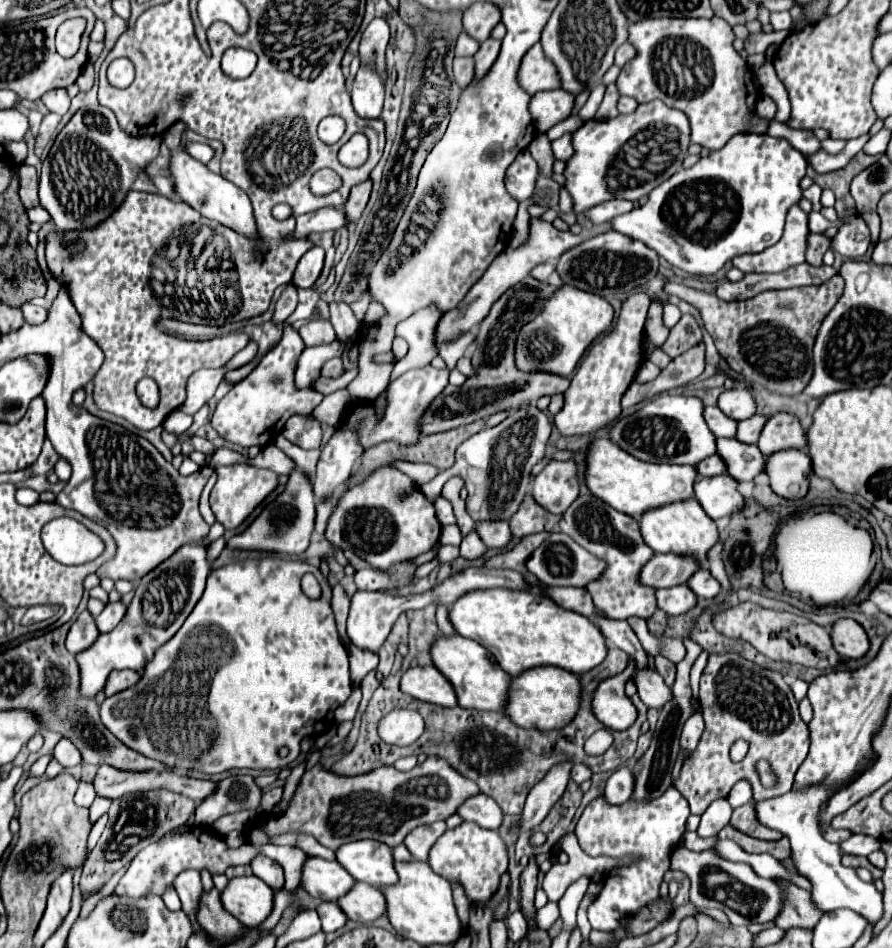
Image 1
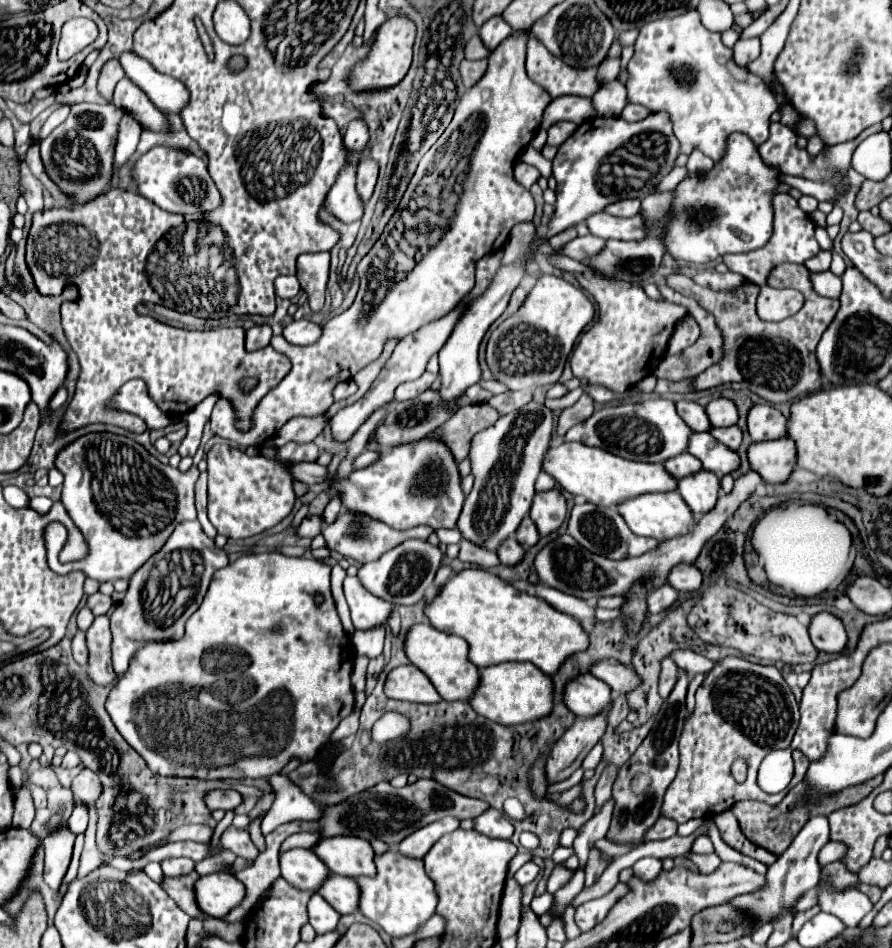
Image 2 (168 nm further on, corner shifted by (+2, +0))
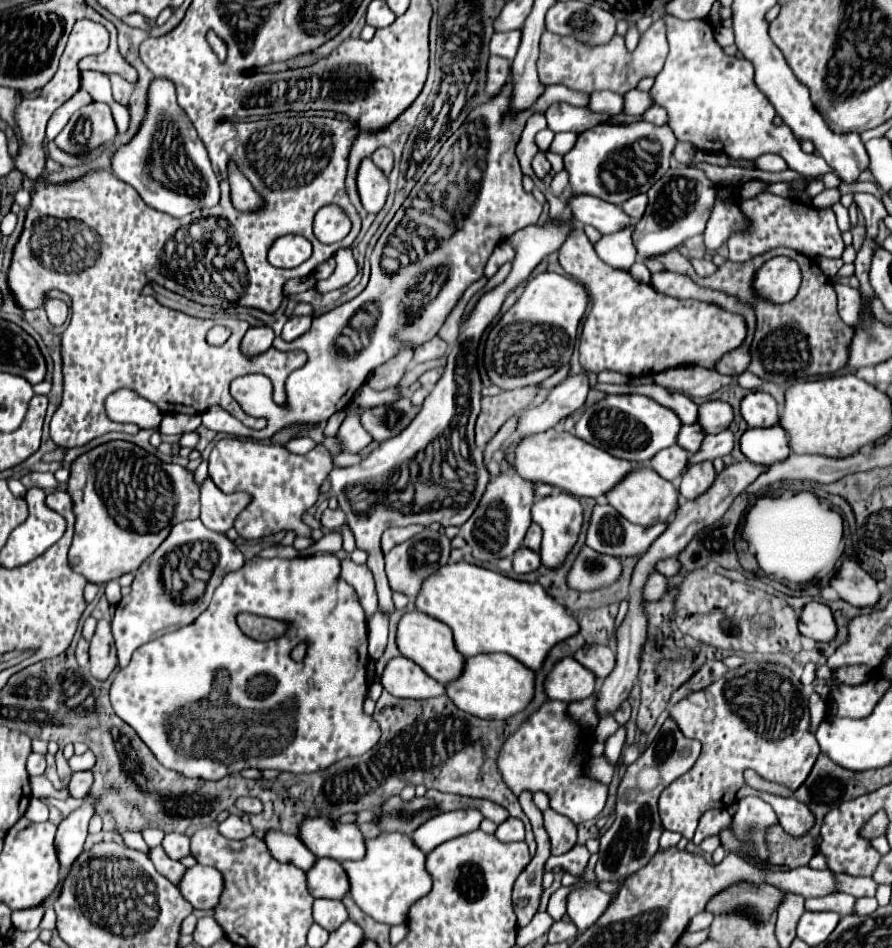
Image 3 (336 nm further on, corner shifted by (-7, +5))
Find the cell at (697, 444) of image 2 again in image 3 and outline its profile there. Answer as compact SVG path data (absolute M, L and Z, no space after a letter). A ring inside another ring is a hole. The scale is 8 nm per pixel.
M699 423L683 425L681 427L681 439L677 439L677 445L687 449L689 453L697 453L701 449L703 439L705 439L705 431L703 431L703 427L699 427Z

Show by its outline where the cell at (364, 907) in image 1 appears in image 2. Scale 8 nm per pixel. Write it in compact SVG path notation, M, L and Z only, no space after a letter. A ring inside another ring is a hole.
M328 874L328 880L318 888L318 894L338 912L338 914L350 914L358 910L360 890L356 886L354 878Z

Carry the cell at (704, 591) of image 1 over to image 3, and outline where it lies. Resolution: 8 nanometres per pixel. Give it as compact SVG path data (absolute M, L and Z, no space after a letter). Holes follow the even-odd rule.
M675 557L673 559L665 559L665 561L657 563L657 571L663 573L665 577L673 577L673 575L677 575L681 571L681 563Z

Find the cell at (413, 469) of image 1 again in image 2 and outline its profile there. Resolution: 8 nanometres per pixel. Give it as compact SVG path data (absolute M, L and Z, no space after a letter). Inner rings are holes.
M365 450L359 456L357 456L354 460L354 468L355 469L362 469L366 468L370 464L373 464L378 460L380 454L375 451Z

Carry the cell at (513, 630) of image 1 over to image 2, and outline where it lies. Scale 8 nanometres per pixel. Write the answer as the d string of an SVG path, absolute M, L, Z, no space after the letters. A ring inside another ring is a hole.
M480 568L460 570L452 580L448 580L424 606L424 616L436 630L464 638L468 642L468 660L472 660L472 664L478 668L494 666L500 662L532 662L536 668L550 676L560 668L564 658L588 648L588 634L572 616L562 614L538 596L520 592L512 584Z

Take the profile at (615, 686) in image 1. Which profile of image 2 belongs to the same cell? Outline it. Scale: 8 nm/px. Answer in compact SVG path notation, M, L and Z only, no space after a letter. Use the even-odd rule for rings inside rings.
M592 674L586 676L574 676L564 686L564 704L568 704L568 710L572 710L576 716L594 716L608 708L612 702L612 690L608 684L600 682Z

